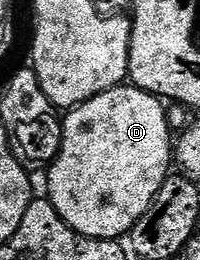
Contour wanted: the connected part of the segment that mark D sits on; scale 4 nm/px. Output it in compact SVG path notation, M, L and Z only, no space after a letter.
M123 84L73 107L67 114L70 115L65 115L62 122L62 144L57 158L48 166L49 200L58 215L85 238L121 239L129 235L140 216L148 212L156 192L160 192L164 180L171 173L172 131L167 107L163 99L147 90Z

